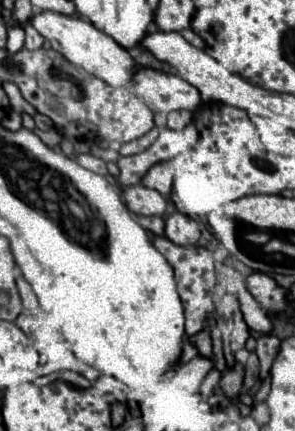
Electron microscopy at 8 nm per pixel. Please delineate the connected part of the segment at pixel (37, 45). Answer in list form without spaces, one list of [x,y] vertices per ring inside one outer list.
[[[27,25],[25,27],[25,47],[27,49],[41,49],[43,45],[45,45],[45,39],[31,25]]]

